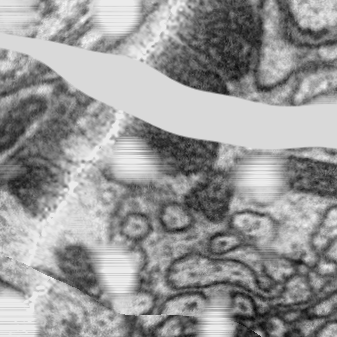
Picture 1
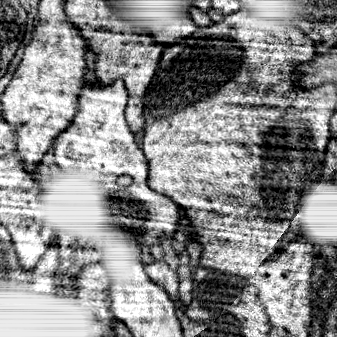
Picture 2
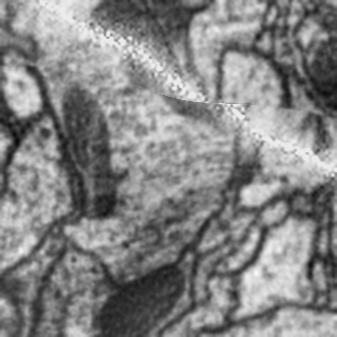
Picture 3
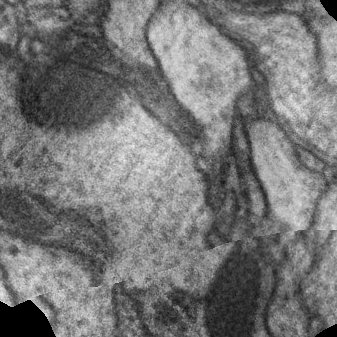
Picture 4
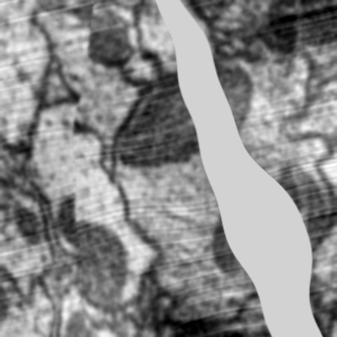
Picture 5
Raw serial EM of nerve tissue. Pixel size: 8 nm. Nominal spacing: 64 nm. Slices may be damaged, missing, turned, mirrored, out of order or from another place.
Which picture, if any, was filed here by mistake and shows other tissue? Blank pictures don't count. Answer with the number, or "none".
1

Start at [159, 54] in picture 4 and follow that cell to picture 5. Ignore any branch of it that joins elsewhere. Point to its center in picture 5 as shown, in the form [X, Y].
[86, 213]

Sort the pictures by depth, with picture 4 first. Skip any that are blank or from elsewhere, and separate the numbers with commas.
4, 3, 2, 5

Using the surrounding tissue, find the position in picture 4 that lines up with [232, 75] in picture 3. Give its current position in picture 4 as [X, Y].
[160, 46]

